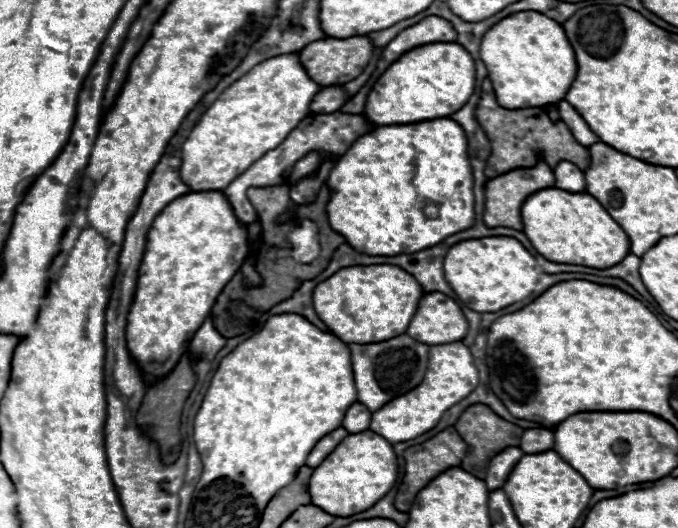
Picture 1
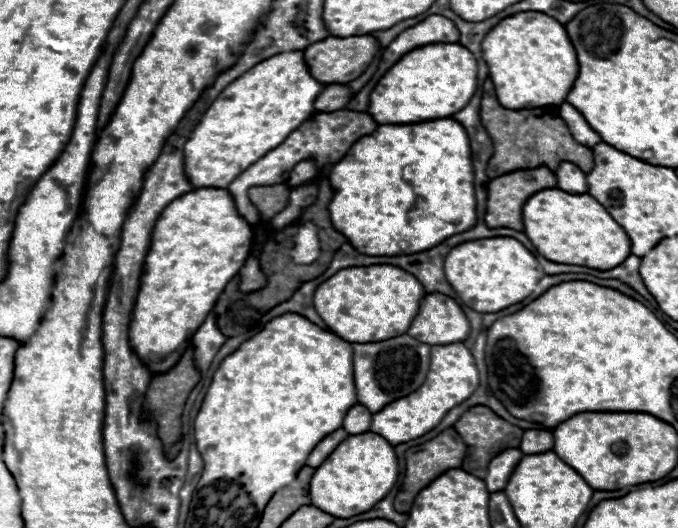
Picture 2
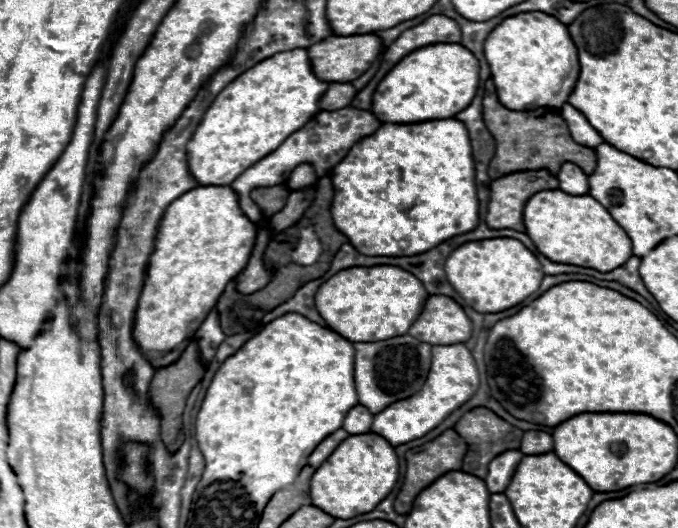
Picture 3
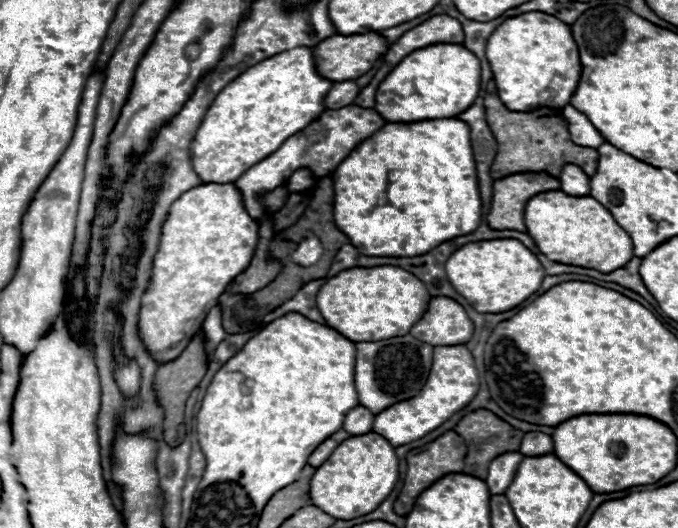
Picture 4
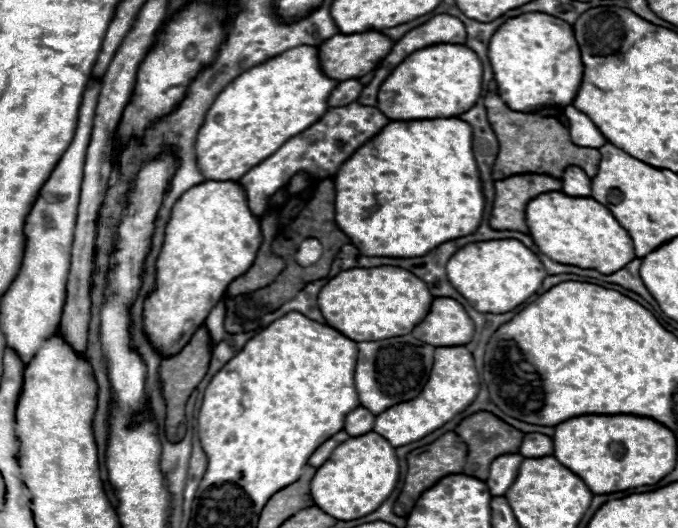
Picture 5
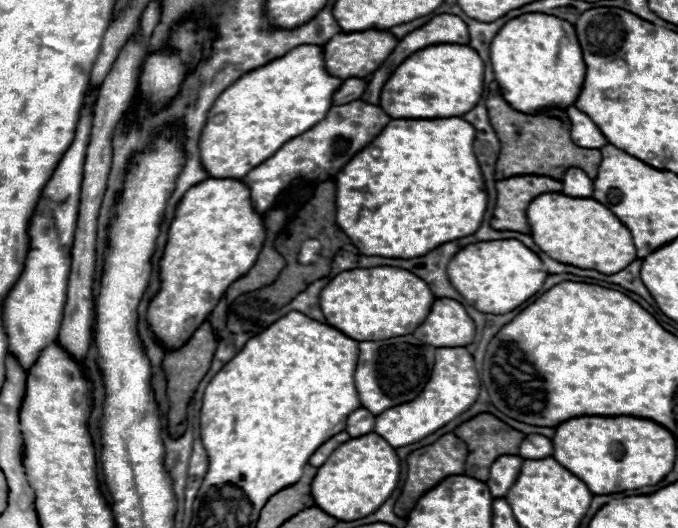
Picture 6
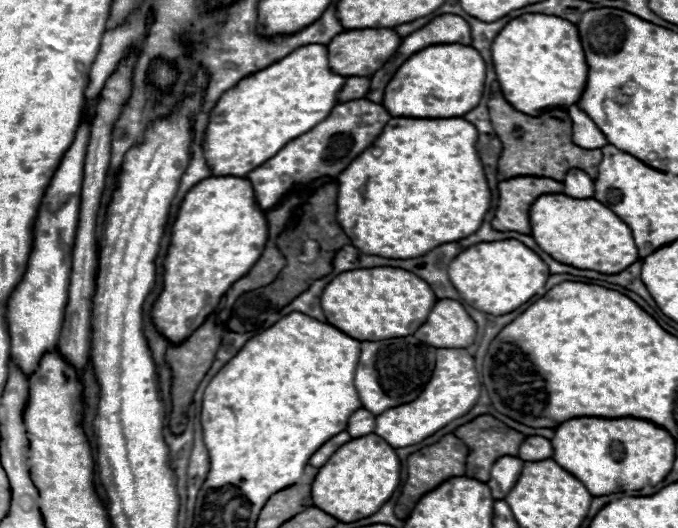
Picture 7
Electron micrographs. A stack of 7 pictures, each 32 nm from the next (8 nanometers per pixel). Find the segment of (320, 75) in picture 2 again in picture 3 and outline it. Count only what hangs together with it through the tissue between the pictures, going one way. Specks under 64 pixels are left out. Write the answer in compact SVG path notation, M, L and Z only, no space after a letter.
M364 34L364 36L332 36L326 38L324 42L318 42L316 46L310 46L310 60L314 66L314 74L320 80L326 82L352 82L358 76L362 76L378 58L380 52L384 52L386 46L376 34Z

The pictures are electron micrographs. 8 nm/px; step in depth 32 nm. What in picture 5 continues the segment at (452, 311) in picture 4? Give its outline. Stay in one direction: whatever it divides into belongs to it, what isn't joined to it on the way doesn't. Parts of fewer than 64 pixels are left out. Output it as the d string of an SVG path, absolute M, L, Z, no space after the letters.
M434 298L426 318L412 336L432 346L466 346L474 336L474 322L464 306L452 298Z

